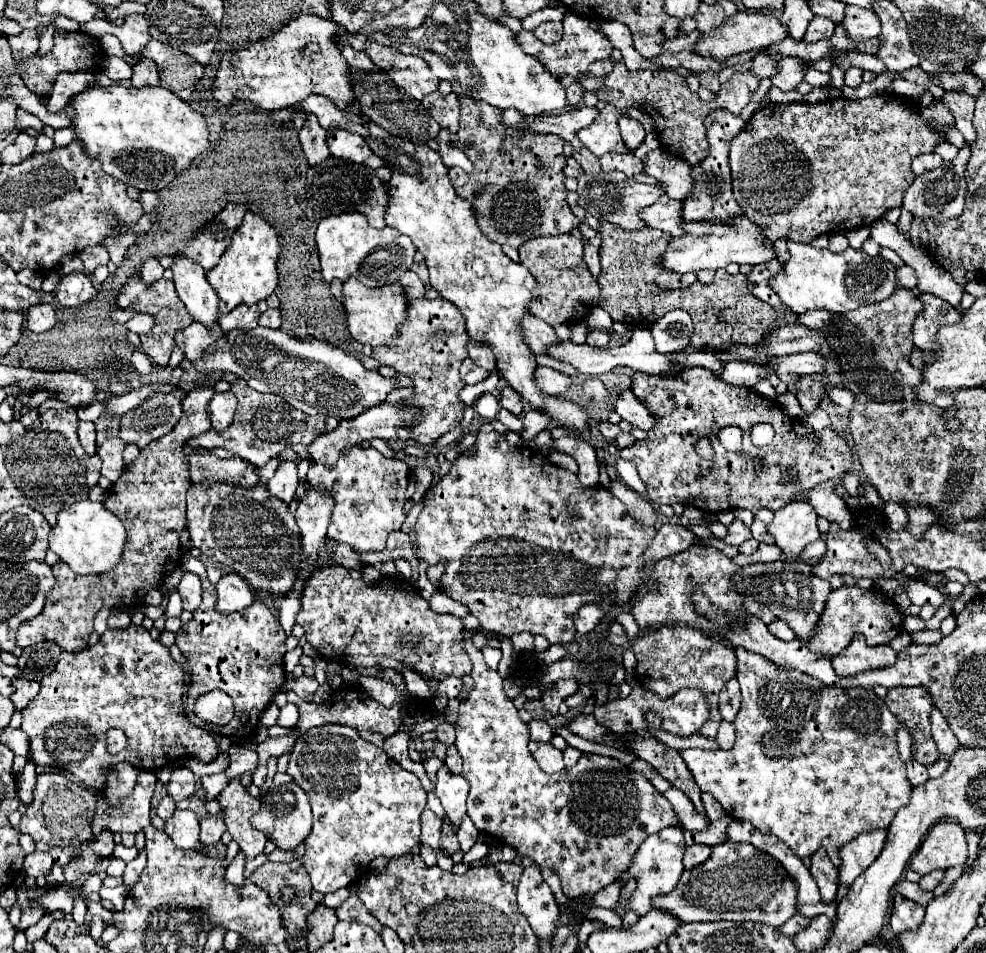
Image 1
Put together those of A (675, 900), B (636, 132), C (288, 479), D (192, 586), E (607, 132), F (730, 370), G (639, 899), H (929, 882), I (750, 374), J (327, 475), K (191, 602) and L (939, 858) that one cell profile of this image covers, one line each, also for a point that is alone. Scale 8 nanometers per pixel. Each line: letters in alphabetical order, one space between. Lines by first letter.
A
B
C
D K
E
F I
G
H
J
L

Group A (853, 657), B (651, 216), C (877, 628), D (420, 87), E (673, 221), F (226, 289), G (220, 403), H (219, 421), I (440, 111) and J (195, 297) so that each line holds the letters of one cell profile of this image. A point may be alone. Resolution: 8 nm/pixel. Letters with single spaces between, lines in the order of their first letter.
A
B E
C
D
F
G H
I
J

